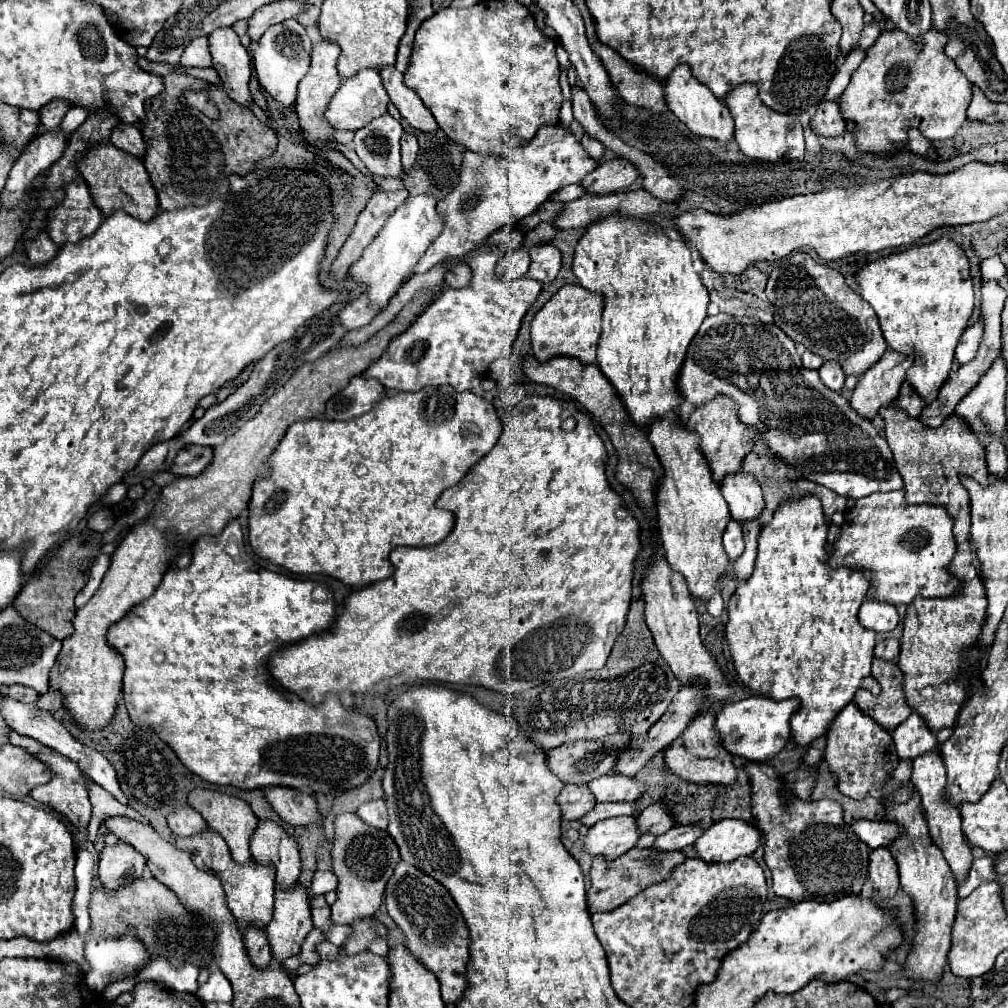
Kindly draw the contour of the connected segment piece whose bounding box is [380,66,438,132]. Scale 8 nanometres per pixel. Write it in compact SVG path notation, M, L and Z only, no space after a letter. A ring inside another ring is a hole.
M384 66L384 68L380 68L380 76L382 76L382 84L384 84L392 104L398 108L400 116L414 130L438 132L438 124L436 124L432 112L422 104L418 94L404 84L402 72L398 72L394 66Z

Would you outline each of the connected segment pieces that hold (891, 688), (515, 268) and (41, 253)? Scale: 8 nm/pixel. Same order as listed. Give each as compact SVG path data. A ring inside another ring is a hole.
M874 658L870 674L882 686L880 696L872 696L868 690L858 690L858 694L854 696L854 704L884 730L892 732L912 712L902 694L902 672L896 668L894 662L882 662Z
M514 250L498 260L494 274L500 280L516 280L528 272L528 266L530 266L530 256L526 254L526 250Z
M40 232L32 242L26 244L26 254L34 266L42 266L50 262L58 252L58 246L50 240L46 232Z

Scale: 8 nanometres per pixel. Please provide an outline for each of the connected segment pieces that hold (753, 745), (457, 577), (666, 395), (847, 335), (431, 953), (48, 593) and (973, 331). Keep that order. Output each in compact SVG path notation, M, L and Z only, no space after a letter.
M750 696L738 702L726 702L716 716L716 732L720 744L732 756L742 756L746 760L764 762L768 756L778 754L790 742L790 716L798 710L798 700L770 700L766 696Z
M530 396L530 398L524 398L520 404L516 404L514 410L506 413L501 420L504 428L496 446L456 486L448 488L436 500L436 506L450 510L456 518L454 530L448 534L448 538L442 544L428 546L428 548L394 548L390 552L390 562L394 566L394 574L390 578L370 584L362 590L354 590L350 596L346 596L344 614L340 614L326 632L312 634L268 656L270 676L284 690L296 694L300 700L314 706L322 704L328 694L352 692L352 694L374 696L374 694L386 694L388 690L396 686L416 682L416 680L470 684L470 686L482 686L500 694L518 694L542 682L568 678L568 676L588 672L588 670L600 670L606 664L612 644L622 632L622 626L626 624L626 614L630 608L634 560L640 552L638 522L634 520L632 512L622 506L620 496L614 490L610 490L606 482L606 474L604 474L606 450L600 436L594 432L592 418L576 410L570 400Z
M604 218L602 222L594 222L580 238L572 270L580 286L604 296L596 364L618 392L628 416L640 428L650 428L654 420L668 414L680 416L680 404L684 398L676 380L682 370L688 344L706 318L706 308L710 304L708 290L692 266L692 250L684 240L672 240L664 230L650 228L644 220Z
M798 252L790 256L790 264L780 274L770 274L766 296L774 308L774 324L820 358L836 360L846 376L860 380L888 348L882 342L880 322L872 306L866 306L858 294L852 294L838 270L816 262L810 254Z
M400 862L388 880L386 886L386 908L392 920L400 926L406 936L406 946L418 958L418 962L434 972L442 988L442 1000L448 1004L456 1004L466 988L466 962L468 954L468 928L466 922L452 900L450 892L430 878L428 874L420 872L418 868Z
M86 528L82 534L74 534L52 554L48 564L42 566L42 570L24 584L24 588L20 590L20 594L12 604L14 610L18 610L18 614L22 614L26 622L48 632L52 638L56 640L68 638L74 632L72 626L72 618L76 614L74 598L86 586L90 566L100 556L100 552L102 552L102 536L98 532Z
M978 320L974 326L968 326L956 346L956 362L958 364L968 364L980 346L980 338L982 338L982 320Z

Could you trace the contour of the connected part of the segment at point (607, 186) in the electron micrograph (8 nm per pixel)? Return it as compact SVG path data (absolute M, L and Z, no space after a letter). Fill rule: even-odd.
M626 158L600 162L594 172L582 178L580 186L586 194L612 194L626 190L638 178L636 166L632 166Z

